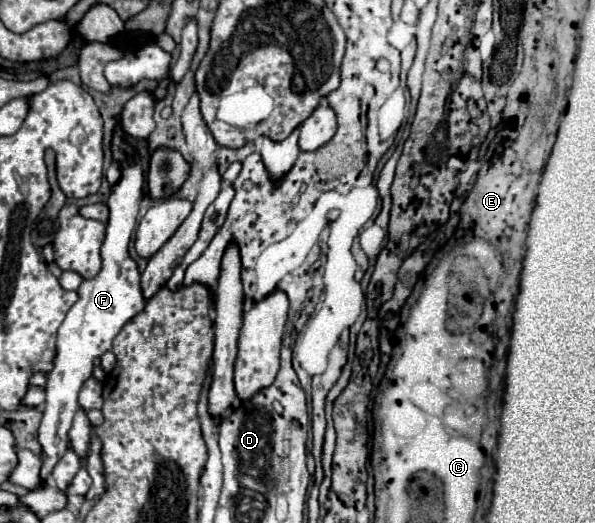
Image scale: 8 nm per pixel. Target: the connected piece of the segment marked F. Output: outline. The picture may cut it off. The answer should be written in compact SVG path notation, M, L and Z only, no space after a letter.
M117 124L115 136L113 136L113 158L121 162L121 180L113 186L111 196L107 200L111 214L109 214L109 224L107 224L107 236L101 246L103 268L95 278L83 280L83 284L79 286L79 300L67 312L63 324L59 326L55 368L47 376L47 386L45 386L47 400L45 400L43 420L39 426L39 442L43 446L43 468L41 468L43 478L51 474L53 466L59 462L61 454L67 450L65 446L67 432L71 428L71 420L75 412L79 410L77 396L83 382L93 372L93 360L103 356L107 350L111 350L111 342L119 334L119 330L135 314L139 314L145 308L145 298L141 292L141 274L135 260L129 256L129 240L137 224L139 200L143 196L145 178L143 178L141 166L139 164L129 166L121 150L133 150L133 148L123 142L123 130L121 130L121 124Z

